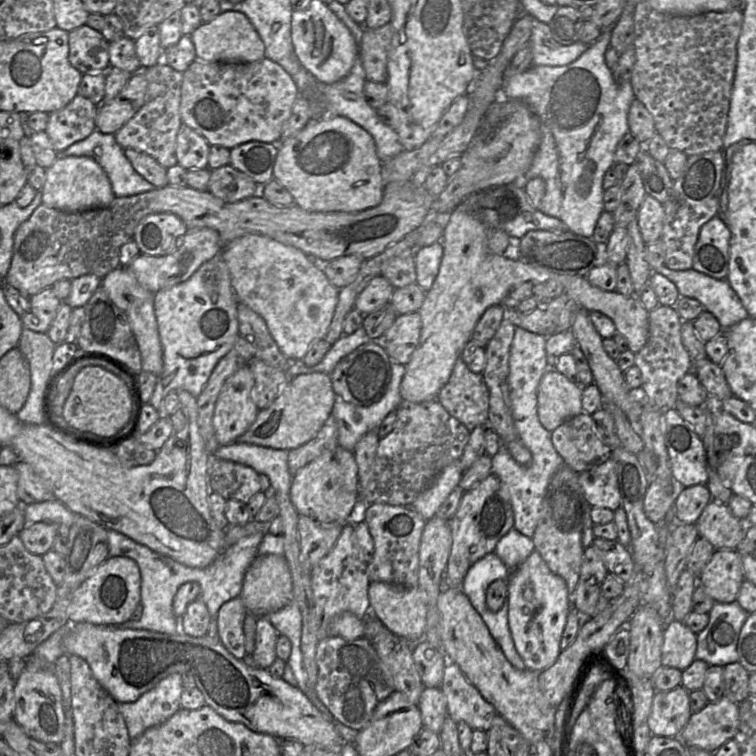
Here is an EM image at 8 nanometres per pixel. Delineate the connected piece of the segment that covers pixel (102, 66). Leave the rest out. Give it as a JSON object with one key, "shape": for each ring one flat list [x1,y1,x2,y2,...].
{"shape":[[83,25,69,32,70,64,81,74,104,73,111,68,109,42,100,31]]}

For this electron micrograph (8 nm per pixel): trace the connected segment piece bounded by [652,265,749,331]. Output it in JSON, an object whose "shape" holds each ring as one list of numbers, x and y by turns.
{"shape":[[663,265,652,271,662,274,672,281,676,285,681,297,689,297,698,300,703,305,704,310,709,311,716,317,724,331,727,331,732,326,749,317,740,298,726,279,713,278,694,268,688,270,672,270,666,265]]}

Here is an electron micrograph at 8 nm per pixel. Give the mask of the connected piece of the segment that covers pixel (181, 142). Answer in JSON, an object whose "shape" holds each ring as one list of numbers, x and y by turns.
{"shape":[[182,123,176,138,177,164,187,170,208,168,210,147,202,135]]}

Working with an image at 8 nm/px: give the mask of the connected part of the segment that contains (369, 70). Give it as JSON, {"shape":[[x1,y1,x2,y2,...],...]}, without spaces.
{"shape":[[387,23,379,28,364,27,360,43,360,57,367,80,386,83,388,78,388,55,393,36,393,27]]}

